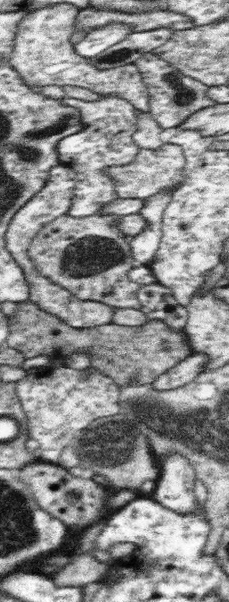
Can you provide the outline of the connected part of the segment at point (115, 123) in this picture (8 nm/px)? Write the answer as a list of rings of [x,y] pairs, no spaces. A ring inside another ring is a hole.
[[[102,96],[98,100],[78,100],[78,98],[64,98],[62,104],[74,106],[80,112],[80,118],[84,122],[84,130],[78,134],[72,134],[68,138],[62,138],[58,142],[58,156],[62,166],[74,168],[78,174],[76,190],[74,190],[74,200],[70,206],[70,216],[74,218],[90,218],[90,216],[102,216],[104,204],[116,200],[114,184],[112,178],[106,176],[102,170],[108,166],[124,166],[138,156],[140,146],[134,142],[134,134],[138,130],[138,118],[136,118],[136,108],[118,96]]]

